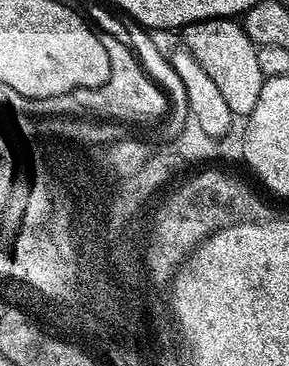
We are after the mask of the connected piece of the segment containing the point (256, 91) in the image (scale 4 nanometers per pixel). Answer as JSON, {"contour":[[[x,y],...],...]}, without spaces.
{"contour":[[[234,18],[221,20],[201,20],[195,24],[187,24],[181,29],[181,43],[196,63],[202,67],[204,74],[216,82],[216,90],[228,102],[231,113],[235,117],[245,118],[256,106],[256,98],[260,98],[260,86],[264,77],[260,74],[260,65],[256,54],[258,45],[254,44],[248,34],[244,34],[241,23]]]}

